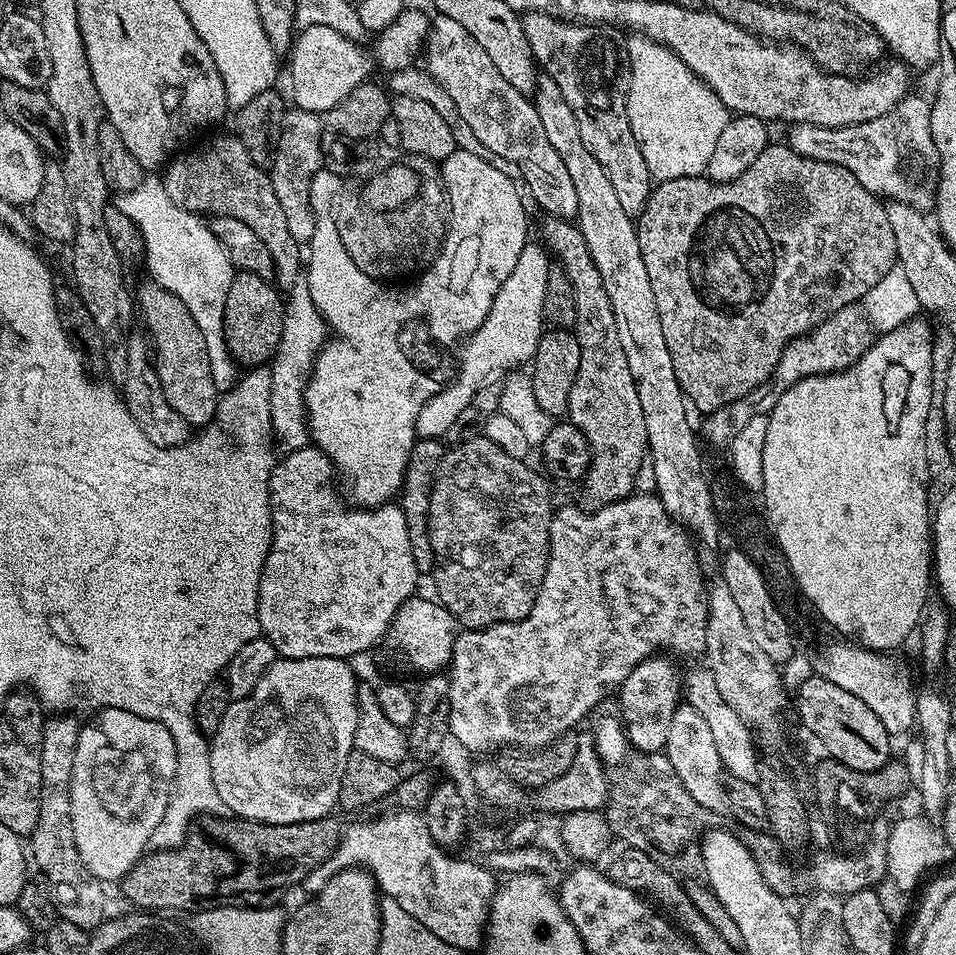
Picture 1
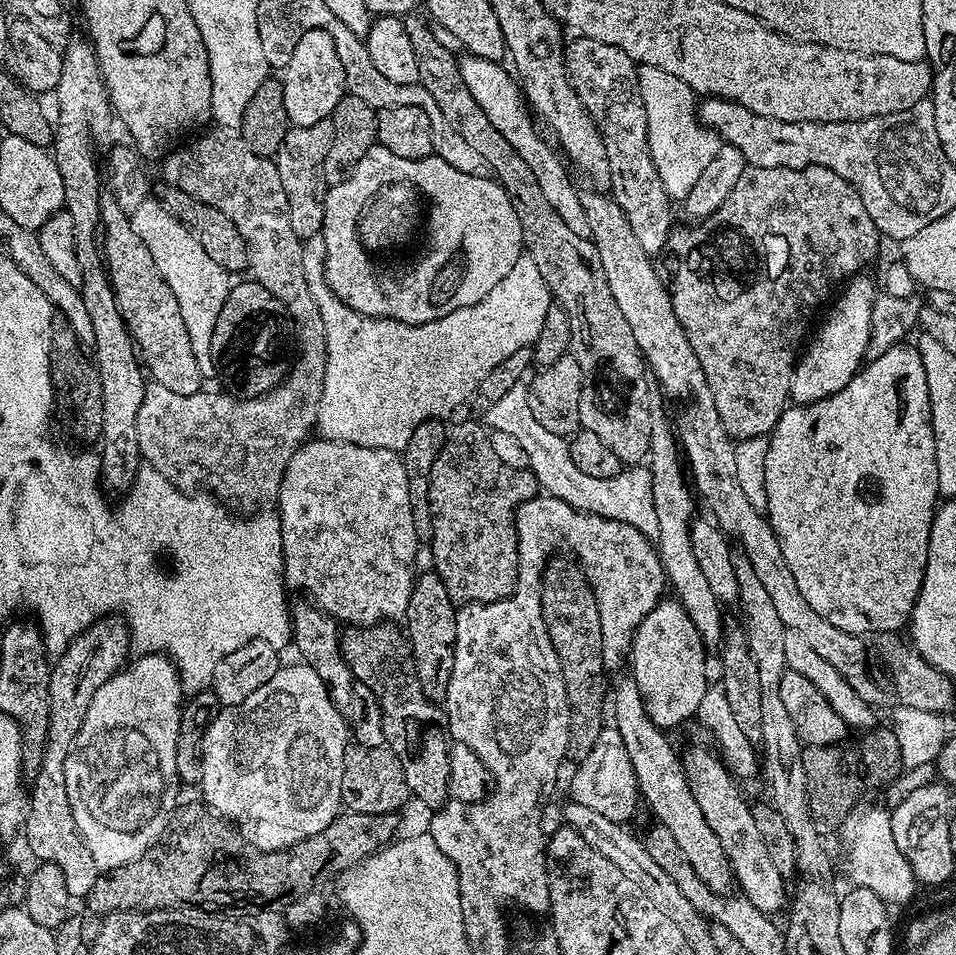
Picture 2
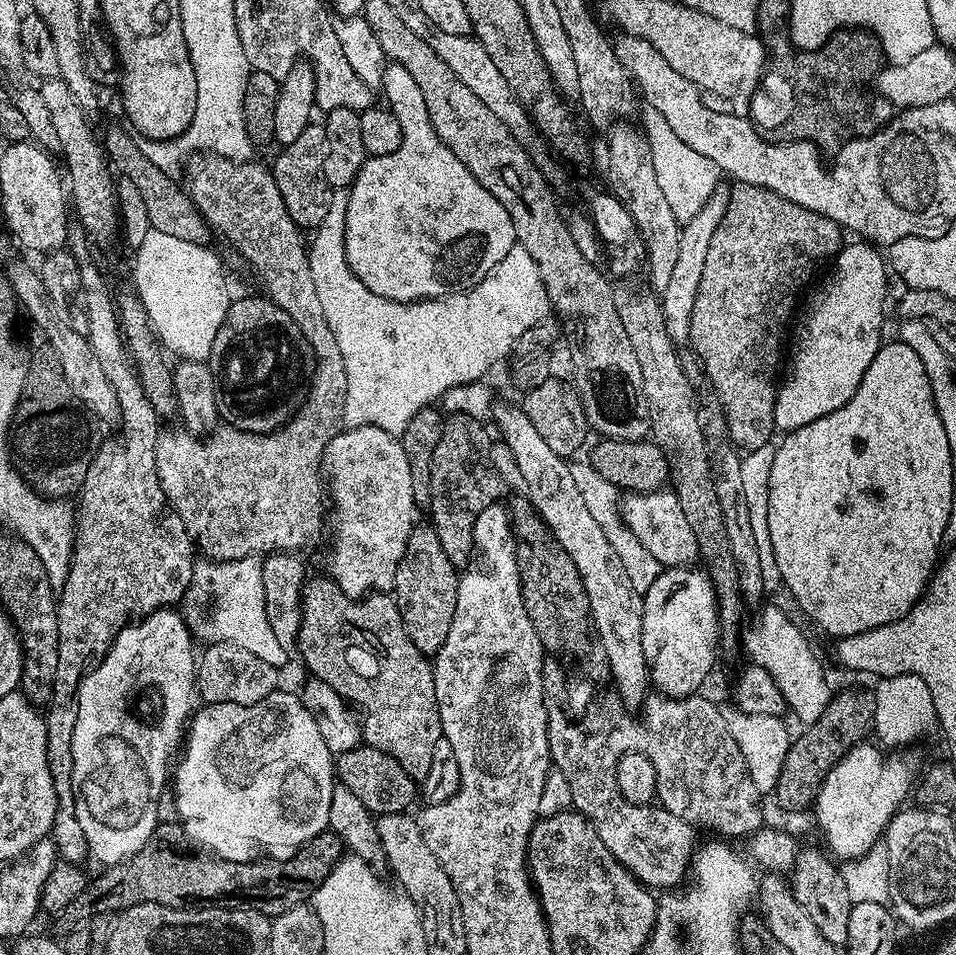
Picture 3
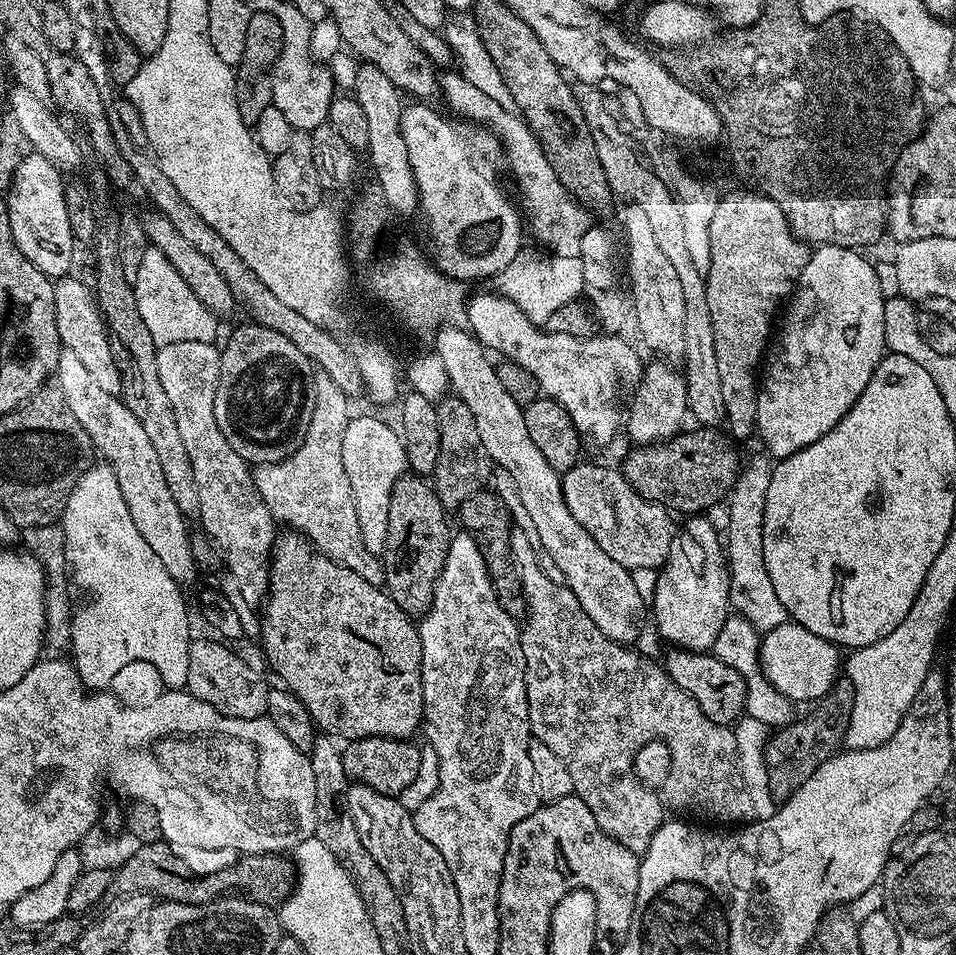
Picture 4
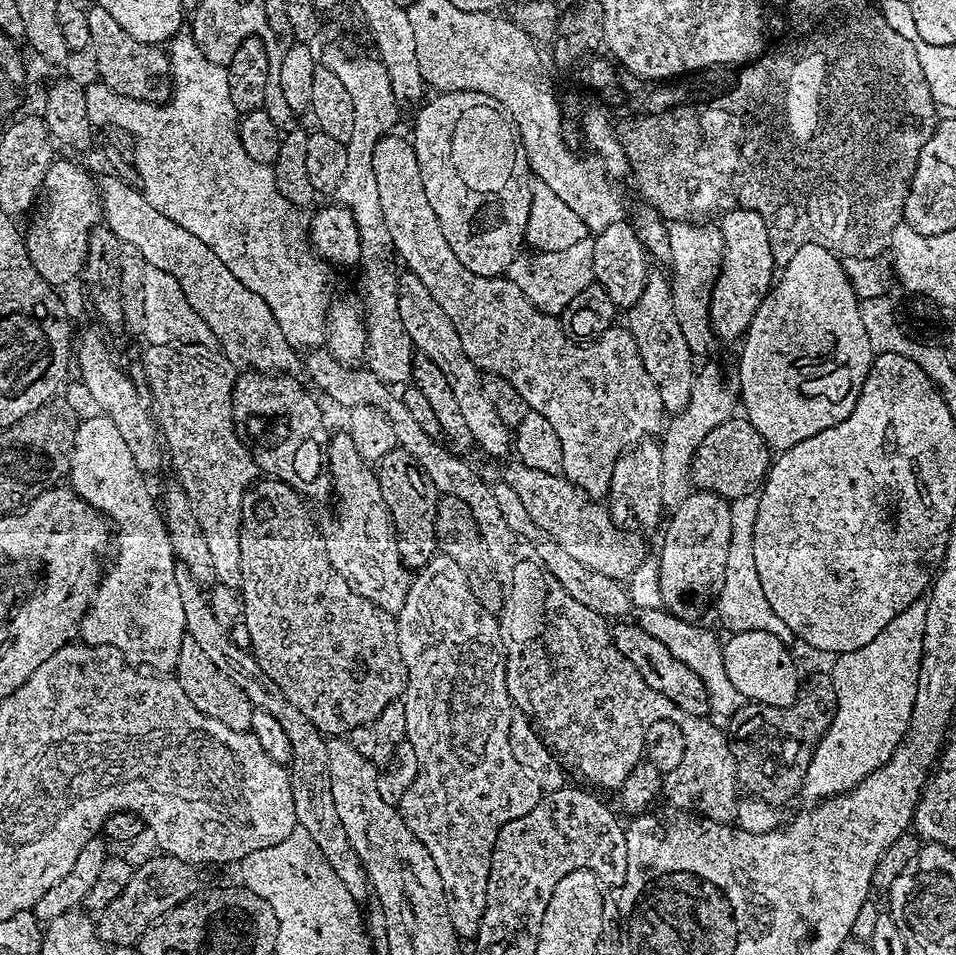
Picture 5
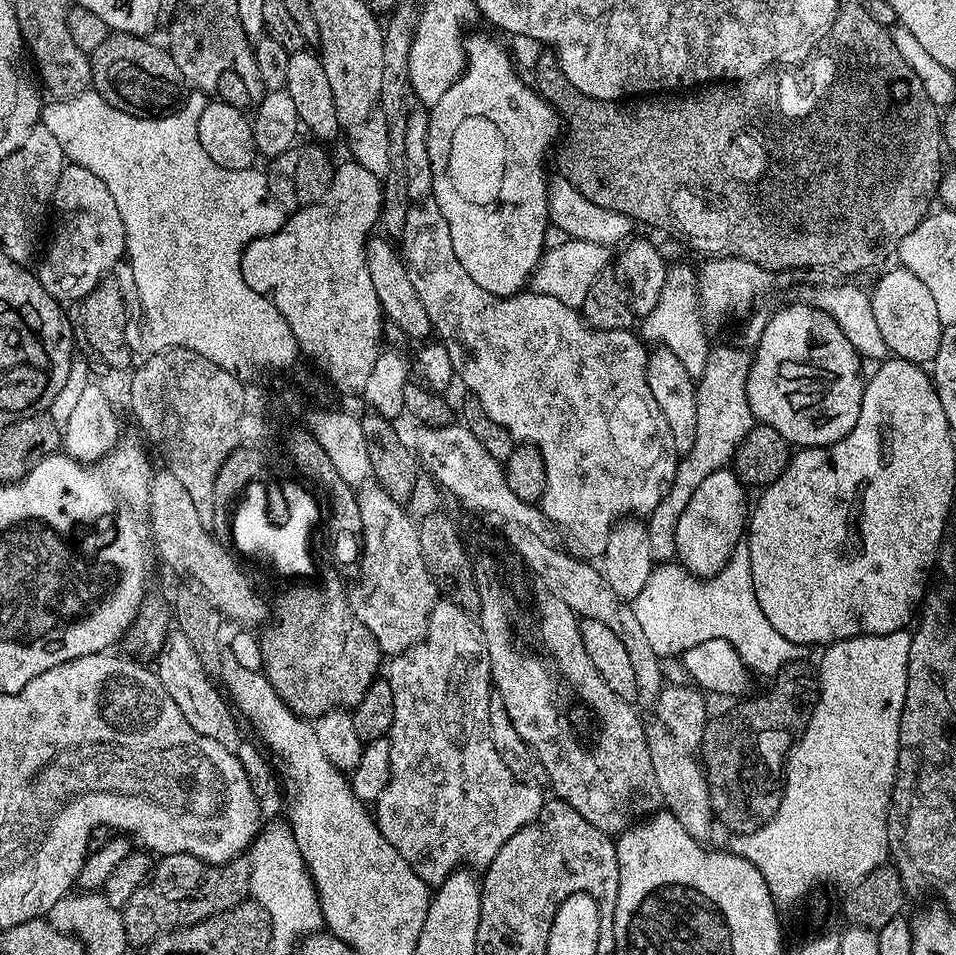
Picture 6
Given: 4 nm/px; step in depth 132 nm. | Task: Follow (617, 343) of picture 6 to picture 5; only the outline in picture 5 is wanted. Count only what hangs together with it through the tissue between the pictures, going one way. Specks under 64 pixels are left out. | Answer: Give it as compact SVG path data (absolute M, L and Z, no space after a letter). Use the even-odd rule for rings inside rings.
M381 135L374 148L372 165L374 178L378 178L378 202L384 225L390 234L392 251L404 259L408 267L405 269L417 276L422 286L426 286L430 298L442 306L446 318L450 318L454 324L466 358L470 358L470 362L481 373L508 380L510 386L518 390L525 405L531 411L542 414L542 418L554 426L554 434L558 434L558 442L562 442L562 474L570 483L593 497L607 497L612 487L614 466L620 456L645 438L655 437L666 424L662 398L658 398L658 386L654 386L650 374L646 374L646 366L642 366L632 333L623 327L613 326L587 346L581 346L568 339L557 317L539 312L524 297L522 290L518 290L513 280L504 276L476 276L466 270L466 266L458 262L454 250L450 250L450 242L446 242L437 217L426 199L411 139Z

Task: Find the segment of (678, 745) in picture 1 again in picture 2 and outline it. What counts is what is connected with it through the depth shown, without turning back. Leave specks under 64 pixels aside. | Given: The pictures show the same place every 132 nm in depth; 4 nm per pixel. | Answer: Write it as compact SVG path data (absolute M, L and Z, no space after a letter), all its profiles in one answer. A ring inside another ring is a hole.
M704 748L690 749L688 754L686 752L683 755L682 763L698 806L706 822L710 822L714 834L718 834L718 840L722 842L722 848L726 850L726 856L732 863L732 872L738 886L741 886L739 889L743 896L758 910L775 914L783 904L785 907L790 896L789 889L788 892L784 889L786 877L780 873L778 866L774 866L770 853L766 851L766 842L754 822L752 804L744 801L739 786L734 782L733 773L715 751L707 752Z

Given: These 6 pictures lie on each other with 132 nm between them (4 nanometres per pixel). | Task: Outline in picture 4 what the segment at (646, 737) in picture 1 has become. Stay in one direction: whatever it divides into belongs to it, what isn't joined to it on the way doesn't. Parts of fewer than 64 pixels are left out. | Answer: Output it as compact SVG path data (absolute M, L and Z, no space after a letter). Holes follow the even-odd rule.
M696 514L684 529L673 535L668 559L656 578L654 602L650 616L656 619L656 628L664 640L686 652L707 653L718 638L718 630L730 615L728 599L728 562L726 548L716 537L716 528L704 514Z

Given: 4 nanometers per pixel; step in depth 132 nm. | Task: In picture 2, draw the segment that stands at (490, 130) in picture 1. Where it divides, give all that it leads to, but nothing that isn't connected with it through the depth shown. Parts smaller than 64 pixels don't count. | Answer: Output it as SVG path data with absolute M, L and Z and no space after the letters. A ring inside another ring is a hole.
M461 55L458 63L462 82L466 82L466 90L470 90L474 102L478 102L478 106L482 106L482 114L486 114L486 118L490 118L490 126L494 126L498 130L498 134L502 134L502 138L506 138L506 142L510 142L510 146L514 146L518 158L522 158L522 162L526 162L526 166L530 166L534 178L538 178L538 187L542 189L542 195L550 201L550 206L554 206L558 218L562 218L562 222L566 222L566 226L570 226L570 230L574 230L574 234L578 234L578 238L591 237L590 222L586 219L586 209L582 206L580 192L572 185L573 173L557 149L551 143L548 145L536 133L537 121L525 101L523 92L520 91L515 75L507 67L504 69L503 63L477 56Z

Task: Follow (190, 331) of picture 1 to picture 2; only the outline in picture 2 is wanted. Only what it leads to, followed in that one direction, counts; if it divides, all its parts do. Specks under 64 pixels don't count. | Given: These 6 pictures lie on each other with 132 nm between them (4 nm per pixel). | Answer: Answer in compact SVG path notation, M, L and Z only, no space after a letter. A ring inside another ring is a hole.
M111 194L100 197L100 228L108 281L112 284L118 310L147 375L155 383L174 390L174 394L197 395L202 388L202 377L194 350L190 350L190 336L186 334L186 322L182 322L182 314L178 310L178 298L174 298L174 290L166 286L166 278L158 274L158 266L154 266L154 258L150 250L146 250L146 242L134 234L131 215L118 206Z

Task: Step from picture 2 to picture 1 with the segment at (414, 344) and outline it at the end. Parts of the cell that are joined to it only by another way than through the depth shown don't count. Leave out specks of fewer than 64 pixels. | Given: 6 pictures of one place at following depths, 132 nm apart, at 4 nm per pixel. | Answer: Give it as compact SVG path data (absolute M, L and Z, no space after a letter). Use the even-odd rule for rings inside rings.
M529 242L524 245L522 254L518 254L518 263L514 270L510 270L510 278L502 282L494 298L494 306L490 306L490 314L486 314L486 322L482 322L482 326L478 326L478 330L463 341L454 379L436 395L436 399L428 400L426 406L422 406L416 423L417 437L435 440L438 434L448 433L450 422L454 422L454 418L466 410L468 399L474 396L486 378L491 377L488 375L492 368L516 370L535 357L538 342L546 328L544 303L549 263L550 256L543 243ZM302 274L290 285L286 292L284 306L284 325L280 347L270 361L272 369L272 393L270 394L270 418L275 443L284 447L285 453L299 448L309 447L310 433L306 427L306 409L304 407L304 387L312 375L317 352L326 343L326 325L320 317L320 311L310 298L310 286L307 275Z

